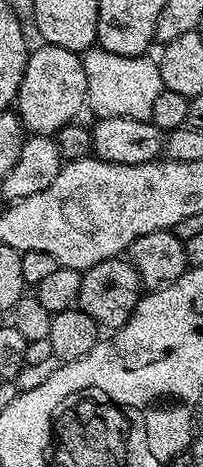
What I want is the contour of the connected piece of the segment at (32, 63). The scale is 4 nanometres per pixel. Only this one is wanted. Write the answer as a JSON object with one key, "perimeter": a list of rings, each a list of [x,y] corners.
{"perimeter":[[[43,43],[26,57],[26,69],[18,87],[16,111],[22,127],[35,136],[53,137],[75,119],[81,108],[87,107],[86,75],[82,56],[60,46]]]}

